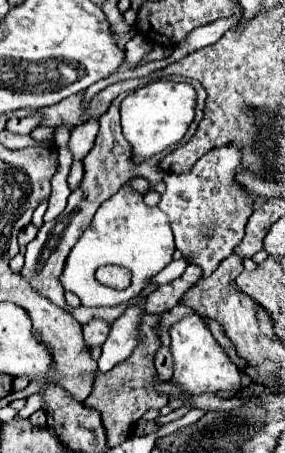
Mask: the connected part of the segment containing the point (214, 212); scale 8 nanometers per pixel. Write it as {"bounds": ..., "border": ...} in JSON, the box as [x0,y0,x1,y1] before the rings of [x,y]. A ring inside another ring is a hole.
{"bounds":[159,147,253,275],"border":[[[221,147],[201,157],[193,169],[195,173],[191,171],[163,177],[167,189],[161,195],[159,209],[163,209],[163,213],[169,217],[175,235],[175,247],[181,253],[187,253],[189,261],[203,269],[203,275],[211,275],[217,265],[241,243],[245,235],[245,223],[253,211],[251,197],[235,181],[239,159],[239,149]]]}

